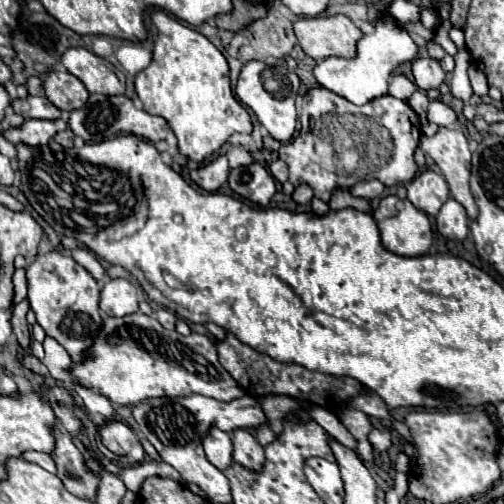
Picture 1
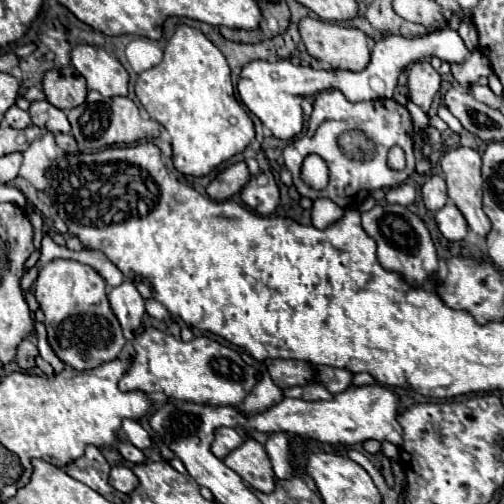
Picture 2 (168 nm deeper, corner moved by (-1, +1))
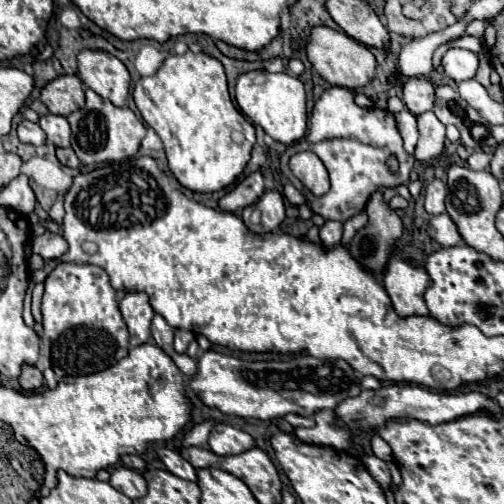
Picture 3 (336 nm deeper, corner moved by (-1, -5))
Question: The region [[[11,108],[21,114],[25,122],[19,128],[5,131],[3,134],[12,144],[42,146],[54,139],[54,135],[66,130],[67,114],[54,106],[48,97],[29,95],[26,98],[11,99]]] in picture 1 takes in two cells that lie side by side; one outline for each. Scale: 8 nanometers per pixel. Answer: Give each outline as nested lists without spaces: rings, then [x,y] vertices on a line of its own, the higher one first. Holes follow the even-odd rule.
[[[45,96],[17,97],[16,99],[11,99],[10,107],[13,108],[13,112],[16,112],[16,114],[21,114],[25,120],[43,119],[53,121],[67,116],[67,114],[63,113],[63,110],[59,110]]]
[[[66,118],[56,120],[28,119],[19,126],[5,131],[3,134],[12,144],[29,144],[30,146],[42,146],[54,139],[54,135],[61,130],[66,130],[68,122]]]

